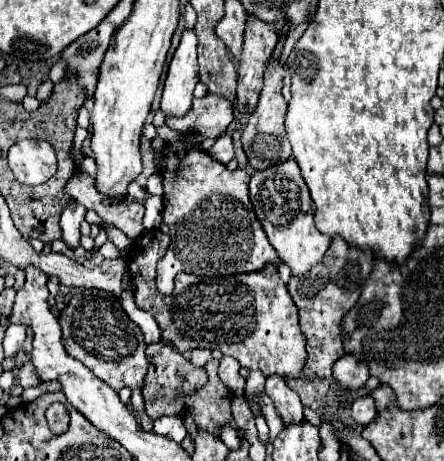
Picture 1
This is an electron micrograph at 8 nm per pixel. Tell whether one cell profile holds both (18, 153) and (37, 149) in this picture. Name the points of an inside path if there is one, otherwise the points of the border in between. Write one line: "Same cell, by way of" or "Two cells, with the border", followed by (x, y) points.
Same cell, by way of (27, 156)

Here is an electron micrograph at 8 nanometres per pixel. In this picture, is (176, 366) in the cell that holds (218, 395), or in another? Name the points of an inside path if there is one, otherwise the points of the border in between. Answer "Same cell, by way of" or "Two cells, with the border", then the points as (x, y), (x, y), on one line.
Two cells, with the border (185, 413), (184, 397), (187, 394), (190, 394), (194, 391), (197, 391), (199, 388), (202, 388), (207, 383), (208, 376), (205, 367)

